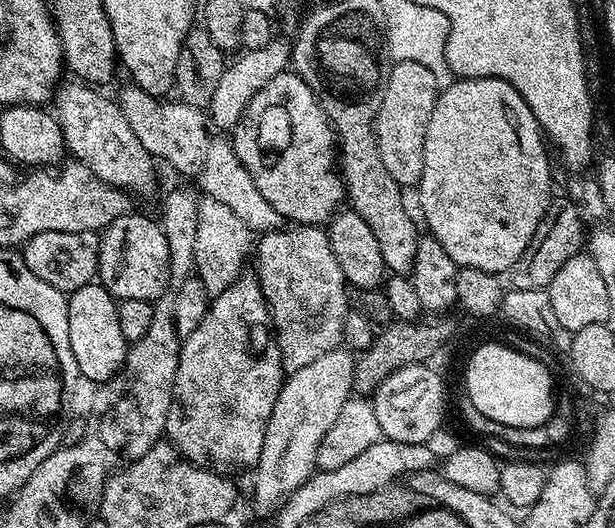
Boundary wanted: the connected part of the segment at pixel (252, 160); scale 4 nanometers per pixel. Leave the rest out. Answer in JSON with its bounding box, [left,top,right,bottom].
[233,71,345,226]

